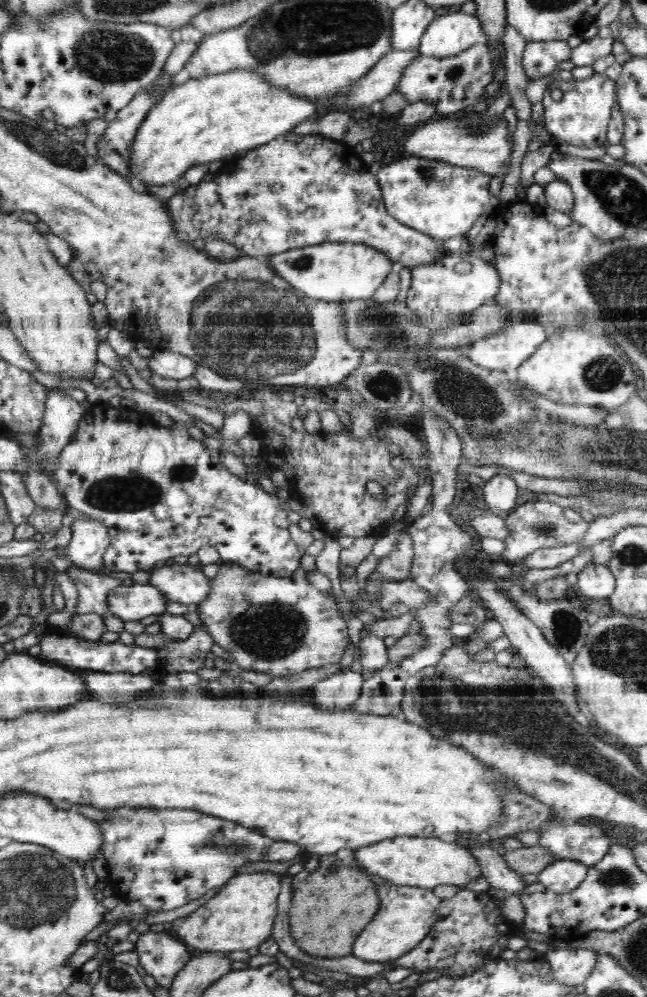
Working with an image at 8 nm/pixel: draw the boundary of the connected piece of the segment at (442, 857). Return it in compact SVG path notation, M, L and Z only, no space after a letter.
M418 835L418 838L400 836L394 840L382 840L372 846L356 848L354 851L354 859L359 866L400 886L433 889L448 884L448 886L466 889L472 880L481 876L480 867L468 848L464 848L458 842L445 842L435 835Z

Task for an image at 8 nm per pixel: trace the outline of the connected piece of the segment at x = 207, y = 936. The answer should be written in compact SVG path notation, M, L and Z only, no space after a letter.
M270 871L234 875L220 890L192 914L176 918L173 929L188 948L211 953L247 951L266 942L276 918L276 900L282 892L282 874Z

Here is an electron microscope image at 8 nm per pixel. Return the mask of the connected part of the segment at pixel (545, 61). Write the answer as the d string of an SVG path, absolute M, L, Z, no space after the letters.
M530 41L522 54L523 67L532 79L550 74L555 68L571 58L572 49L566 41Z

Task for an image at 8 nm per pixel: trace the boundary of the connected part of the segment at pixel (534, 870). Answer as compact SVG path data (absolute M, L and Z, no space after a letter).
M540 845L532 847L520 847L516 850L506 850L503 859L508 863L508 866L520 873L538 874L542 872L548 864L552 864L556 858L548 849L541 848Z

